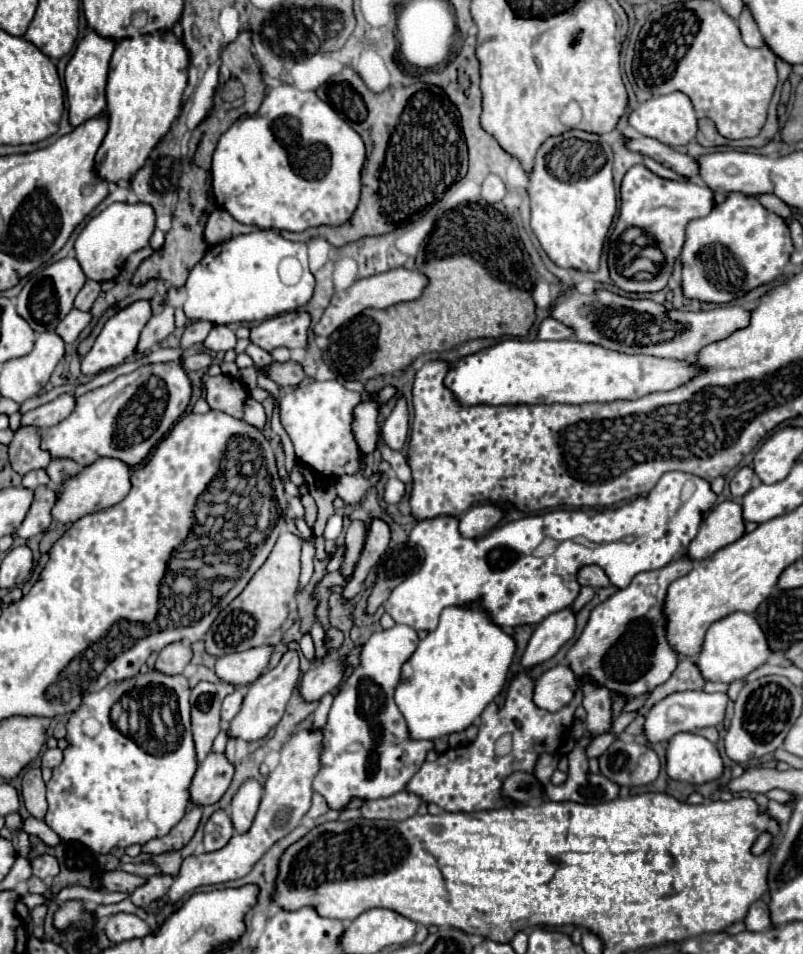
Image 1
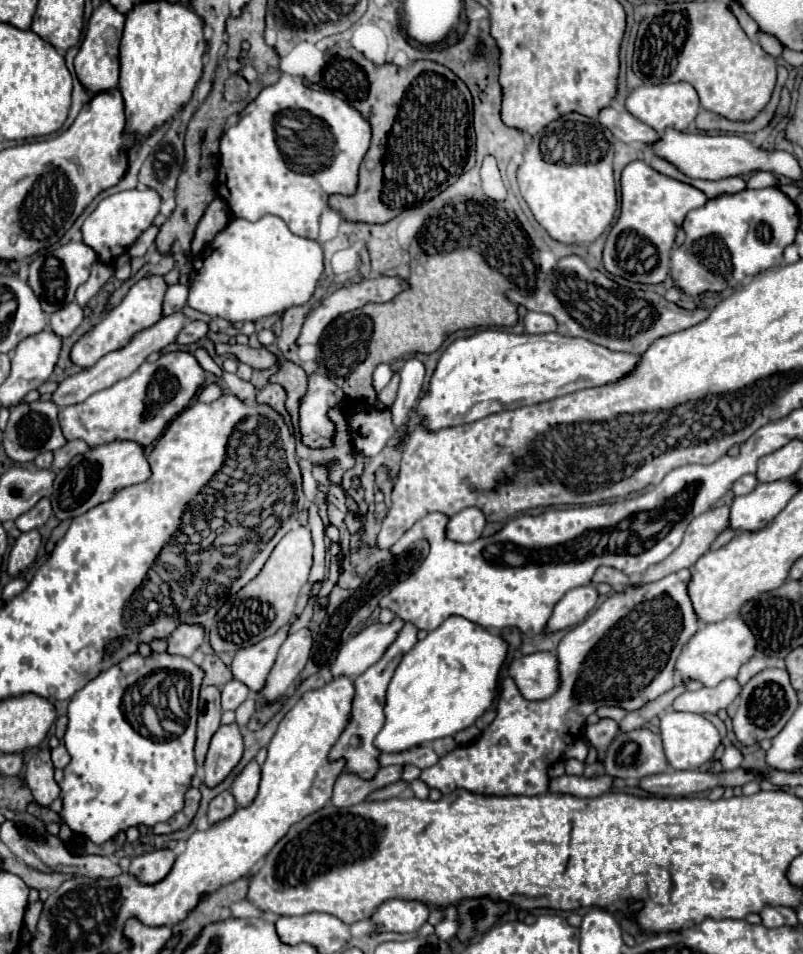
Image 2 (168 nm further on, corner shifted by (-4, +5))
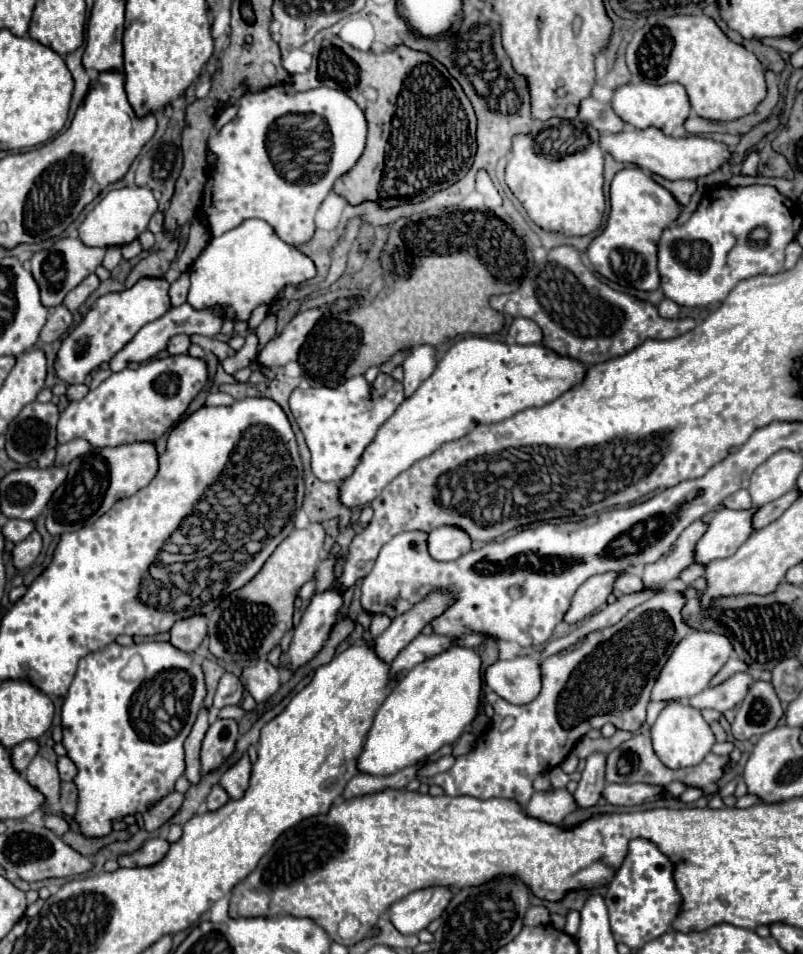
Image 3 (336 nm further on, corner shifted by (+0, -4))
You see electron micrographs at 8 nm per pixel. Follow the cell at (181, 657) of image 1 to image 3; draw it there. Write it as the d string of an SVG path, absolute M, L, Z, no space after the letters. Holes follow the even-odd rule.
M197 614L177 620L169 632L171 632L171 644L175 648L183 652L193 652L207 636L207 618Z

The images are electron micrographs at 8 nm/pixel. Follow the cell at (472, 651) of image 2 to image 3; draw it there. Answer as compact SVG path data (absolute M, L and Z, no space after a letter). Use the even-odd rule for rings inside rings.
M451 646L449 650L417 664L413 670L409 670L399 684L393 688L393 692L387 696L387 700L377 710L377 716L373 720L371 730L367 732L363 752L357 758L357 770L367 772L371 776L389 776L393 772L399 772L401 768L407 768L409 764L417 764L425 760L427 756L435 754L443 744L455 742L463 728L471 724L479 710L479 696L481 696L481 660L475 650Z

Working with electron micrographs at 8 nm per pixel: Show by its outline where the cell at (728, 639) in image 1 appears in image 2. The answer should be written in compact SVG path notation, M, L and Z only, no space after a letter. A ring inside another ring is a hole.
M741 615L727 617L719 623L701 625L699 631L689 639L685 645L679 661L677 671L683 679L697 679L705 687L715 687L723 679L735 679L741 665L747 663L757 653L757 639L753 639L753 633L749 631L749 625L741 619Z

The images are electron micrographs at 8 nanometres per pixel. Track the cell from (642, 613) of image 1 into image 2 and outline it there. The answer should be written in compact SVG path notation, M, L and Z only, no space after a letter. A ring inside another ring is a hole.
M681 569L673 575L667 575L653 583L641 583L641 587L625 585L621 591L605 599L583 623L573 627L559 643L559 673L561 687L559 691L543 701L527 701L519 691L513 679L505 677L501 681L497 717L481 733L481 737L471 745L461 745L451 753L443 755L433 767L421 771L419 779L427 783L429 789L439 789L441 795L451 791L465 789L479 795L541 795L549 791L549 767L565 753L567 745L581 737L587 715L595 713L601 705L617 705L627 711L635 711L645 703L657 699L661 693L675 687L675 663L685 647L685 643L697 633L699 621L691 607L687 595L689 569Z

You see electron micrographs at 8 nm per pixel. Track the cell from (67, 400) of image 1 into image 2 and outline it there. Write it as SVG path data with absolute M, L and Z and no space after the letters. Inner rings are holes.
M173 313L173 315L169 315L169 317L159 319L159 323L155 323L153 327L149 327L149 329L145 329L145 331L139 331L139 333L131 339L131 343L129 343L127 347L123 347L123 349L119 349L119 351L107 353L107 355L101 357L93 367L89 367L89 369L77 373L77 375L71 375L71 377L67 377L63 383L59 383L59 387L57 387L55 393L51 395L51 403L57 403L59 409L69 407L69 405L83 403L89 395L93 395L93 393L97 393L97 391L101 391L101 389L105 389L105 387L111 387L111 385L117 383L119 379L129 377L129 375L147 359L149 353L161 351L161 349L165 349L169 343L173 343L173 341L177 339L177 333L181 331L181 327L183 327L183 315L181 315L181 313Z

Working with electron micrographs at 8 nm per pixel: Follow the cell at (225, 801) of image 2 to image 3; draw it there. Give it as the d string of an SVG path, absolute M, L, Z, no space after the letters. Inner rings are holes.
M215 784L215 786L211 788L209 796L207 796L207 808L209 808L209 810L217 810L217 808L221 808L223 804L227 804L227 800L229 800L229 796L227 796L225 788L221 788L219 784Z

